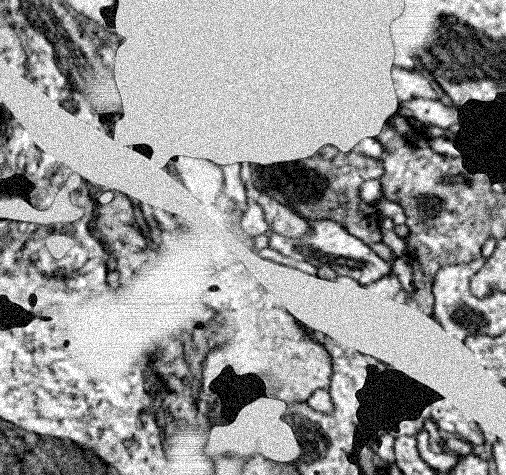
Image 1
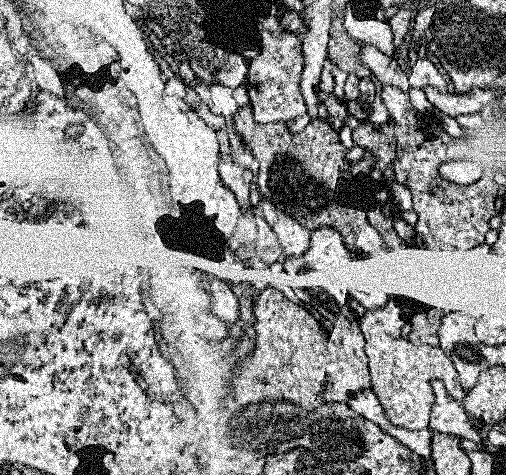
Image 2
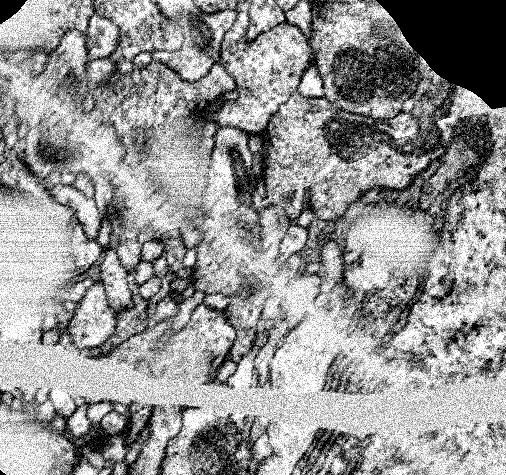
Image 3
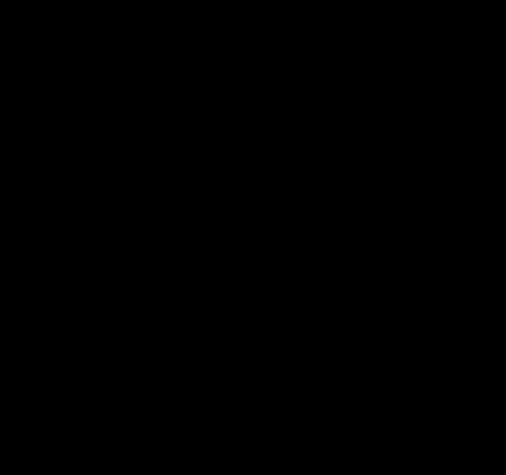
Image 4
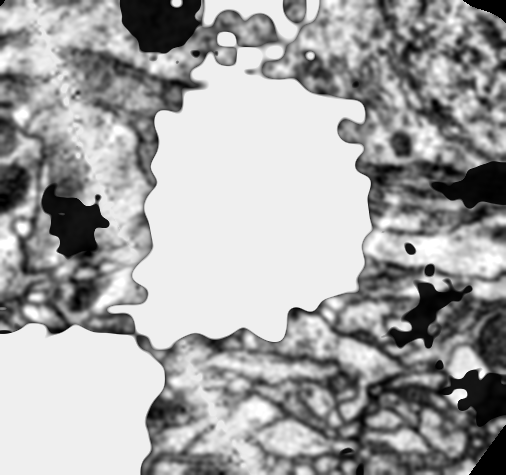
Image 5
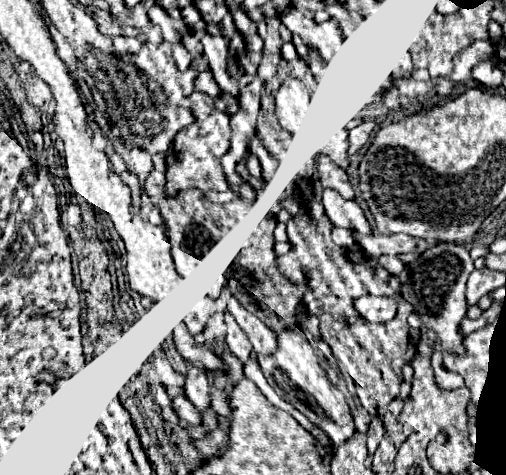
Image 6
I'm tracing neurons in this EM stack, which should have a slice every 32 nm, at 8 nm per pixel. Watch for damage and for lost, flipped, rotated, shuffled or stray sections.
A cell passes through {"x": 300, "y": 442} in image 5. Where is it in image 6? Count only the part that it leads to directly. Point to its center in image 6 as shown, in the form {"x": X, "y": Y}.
{"x": 295, "y": 113}

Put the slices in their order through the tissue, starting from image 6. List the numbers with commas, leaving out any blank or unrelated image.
6, 2, 3, 1, 5

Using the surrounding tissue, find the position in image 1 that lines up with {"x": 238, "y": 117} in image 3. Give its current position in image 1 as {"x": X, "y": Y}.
{"x": 380, "y": 287}

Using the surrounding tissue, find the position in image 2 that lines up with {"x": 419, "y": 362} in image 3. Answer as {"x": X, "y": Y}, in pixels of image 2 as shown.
{"x": 99, "y": 299}

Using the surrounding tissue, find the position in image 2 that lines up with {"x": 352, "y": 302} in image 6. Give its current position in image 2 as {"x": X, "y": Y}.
{"x": 439, "y": 167}

